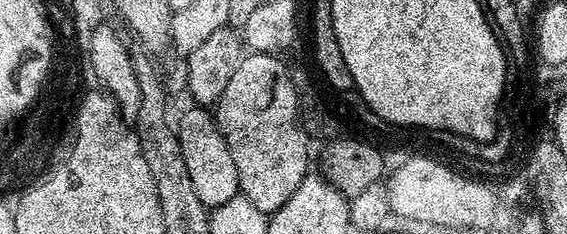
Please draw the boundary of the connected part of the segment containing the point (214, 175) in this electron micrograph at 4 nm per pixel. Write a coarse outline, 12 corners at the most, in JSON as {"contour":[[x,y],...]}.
{"contour":[[188,106],[175,125],[182,159],[209,209],[240,192],[215,115]]}

